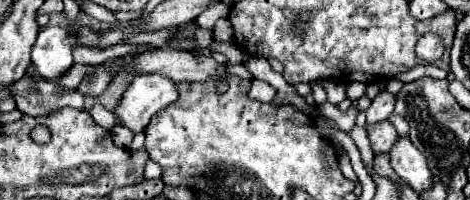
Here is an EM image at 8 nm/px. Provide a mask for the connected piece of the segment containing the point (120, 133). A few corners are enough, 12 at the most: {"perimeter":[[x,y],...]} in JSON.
{"perimeter":[[121,124],[111,130],[117,148],[129,148],[133,132]]}

